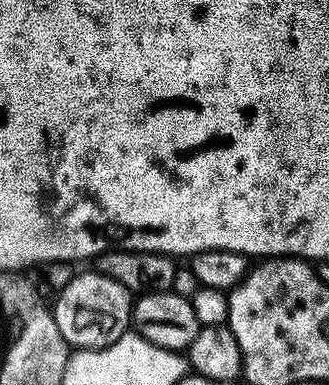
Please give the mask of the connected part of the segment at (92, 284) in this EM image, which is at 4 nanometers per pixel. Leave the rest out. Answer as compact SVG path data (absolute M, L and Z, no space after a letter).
M94 270L80 271L53 300L57 330L75 350L107 348L132 327L133 293Z

